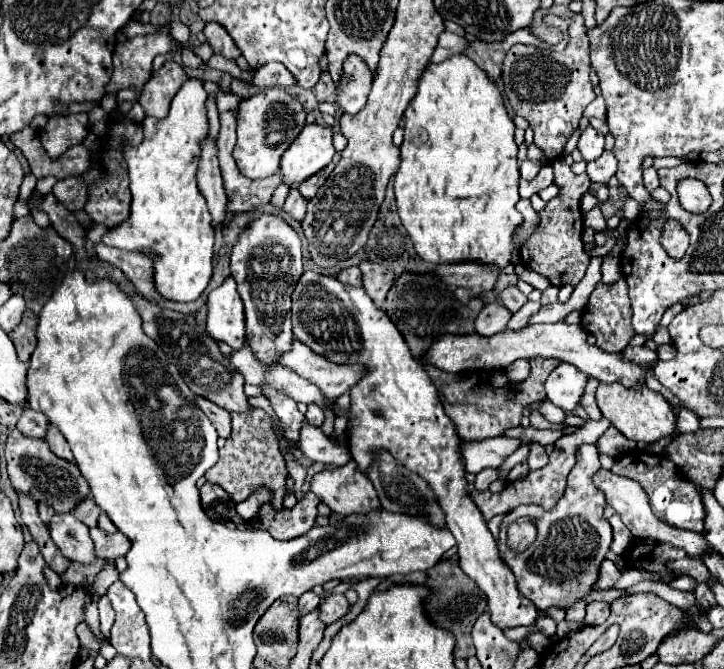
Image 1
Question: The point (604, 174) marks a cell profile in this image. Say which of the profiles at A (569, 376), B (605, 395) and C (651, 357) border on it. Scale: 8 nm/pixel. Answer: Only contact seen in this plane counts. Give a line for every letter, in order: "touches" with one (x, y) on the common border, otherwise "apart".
A: apart
B: apart
C: apart

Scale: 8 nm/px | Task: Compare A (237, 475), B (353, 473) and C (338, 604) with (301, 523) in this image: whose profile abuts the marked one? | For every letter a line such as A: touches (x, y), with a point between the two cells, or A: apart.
A: touches (275, 507)
B: touches (315, 495)
C: apart

